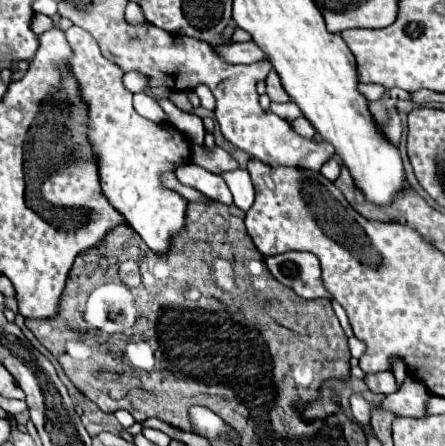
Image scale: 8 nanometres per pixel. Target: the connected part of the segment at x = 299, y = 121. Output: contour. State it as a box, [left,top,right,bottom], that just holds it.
[291,115,322,142]

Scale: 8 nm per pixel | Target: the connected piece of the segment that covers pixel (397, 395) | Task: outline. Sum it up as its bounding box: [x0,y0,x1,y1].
[383,375,429,417]

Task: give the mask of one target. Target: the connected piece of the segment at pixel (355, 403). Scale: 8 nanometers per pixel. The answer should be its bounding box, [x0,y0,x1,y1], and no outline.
[351,395,371,425]

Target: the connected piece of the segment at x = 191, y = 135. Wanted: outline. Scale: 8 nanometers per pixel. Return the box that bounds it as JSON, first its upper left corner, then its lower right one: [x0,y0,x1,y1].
[143,87,205,145]

